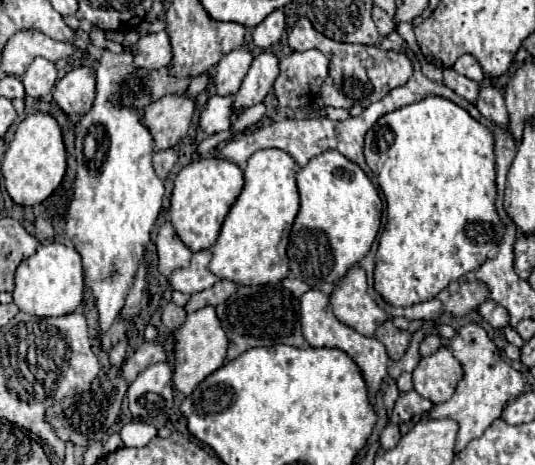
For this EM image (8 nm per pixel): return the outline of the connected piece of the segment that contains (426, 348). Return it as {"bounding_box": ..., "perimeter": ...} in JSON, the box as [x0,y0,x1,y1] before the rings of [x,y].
{"bounding_box":[420,335,442,357],"perimeter":[[[428,335],[428,337],[424,337],[424,341],[420,343],[420,355],[422,355],[422,357],[432,355],[434,351],[438,351],[438,347],[442,347],[440,335]]]}

